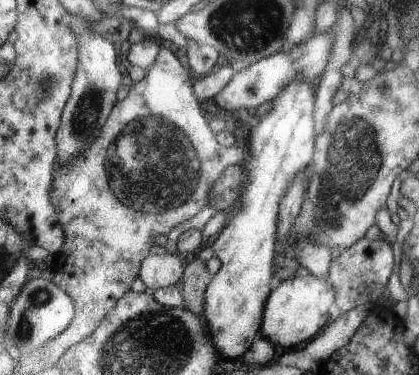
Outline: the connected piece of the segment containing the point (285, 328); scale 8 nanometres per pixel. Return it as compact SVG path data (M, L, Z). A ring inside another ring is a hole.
M309 273L275 283L272 296L265 307L261 334L269 339L281 352L292 350L297 344L311 339L327 323L327 309L333 303L330 283L317 279Z

